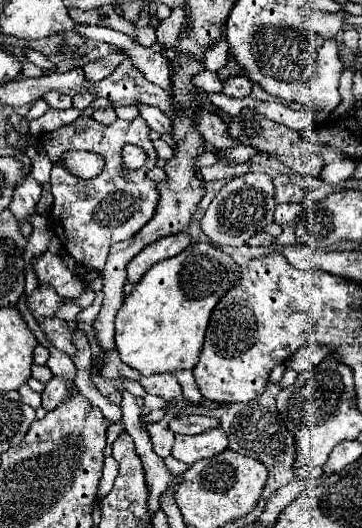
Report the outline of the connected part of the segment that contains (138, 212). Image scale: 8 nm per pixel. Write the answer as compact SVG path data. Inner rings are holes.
M78 118L68 126L52 130L40 136L50 160L52 160L52 178L50 178L50 192L54 196L52 212L50 212L50 226L54 234L64 244L66 252L82 266L102 272L108 250L112 244L122 242L138 234L154 216L160 200L160 192L156 182L146 176L148 168L156 166L158 154L150 140L150 128L142 118L132 122L116 120L110 126L98 124L92 118ZM126 142L138 144L148 154L148 164L138 170L126 170L122 162L122 146ZM68 150L88 150L96 152L104 158L104 168L92 180L82 180L66 170L60 160Z

